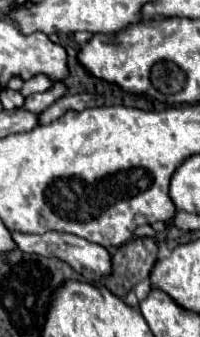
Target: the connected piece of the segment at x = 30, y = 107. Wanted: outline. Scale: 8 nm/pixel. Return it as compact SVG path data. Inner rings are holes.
M55 83L53 89L45 91L45 93L33 93L33 95L29 95L29 97L25 97L21 109L31 111L31 113L37 115L37 113L41 113L43 109L47 109L51 103L55 103L59 97L63 97L65 93L67 93L65 85L63 85L63 83Z

